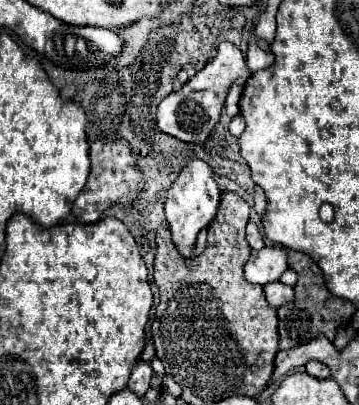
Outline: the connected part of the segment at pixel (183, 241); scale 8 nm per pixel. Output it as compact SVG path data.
M193 158L187 162L187 166L179 172L171 188L167 190L167 200L165 200L165 216L169 222L169 230L173 234L173 242L177 244L179 252L189 258L191 248L195 244L197 234L211 224L211 220L217 214L219 208L219 186L213 178L213 170L207 162Z

